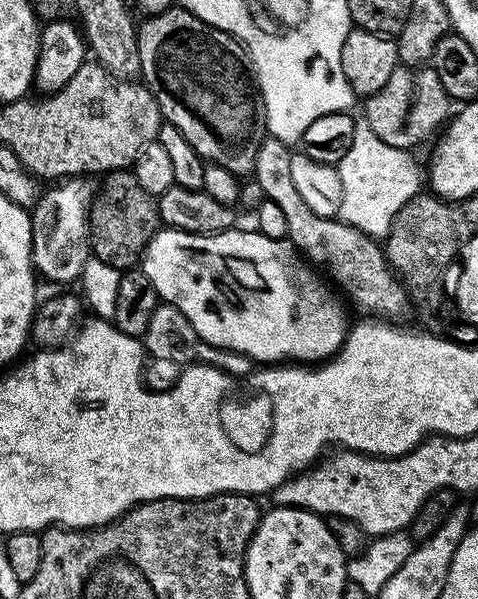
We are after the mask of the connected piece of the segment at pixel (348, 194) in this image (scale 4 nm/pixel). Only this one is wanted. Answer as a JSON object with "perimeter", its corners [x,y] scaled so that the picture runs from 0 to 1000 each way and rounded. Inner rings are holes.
{"perimeter":[[[762,194],[749,195],[738,210],[743,225],[736,229],[734,247],[705,274],[718,309],[707,366],[757,386],[766,396],[793,401],[810,394],[841,341],[879,322],[877,284],[862,255],[822,247],[795,234]]]}

